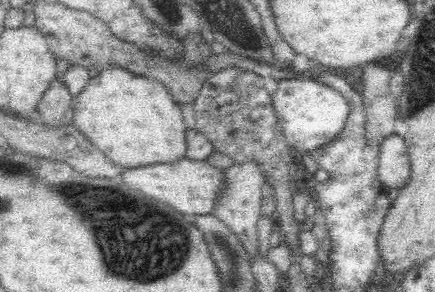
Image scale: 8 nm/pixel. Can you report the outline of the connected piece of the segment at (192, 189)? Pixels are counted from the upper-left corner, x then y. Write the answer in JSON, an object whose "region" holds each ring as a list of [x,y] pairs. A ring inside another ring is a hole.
{"region":[[[196,129],[188,130],[186,139],[188,144],[186,158],[178,159],[174,163],[127,169],[119,180],[130,188],[140,190],[152,199],[166,200],[178,213],[189,216],[211,215],[218,205],[220,195],[228,191],[226,170],[212,166],[206,161],[215,149],[214,144],[202,132]]]}

